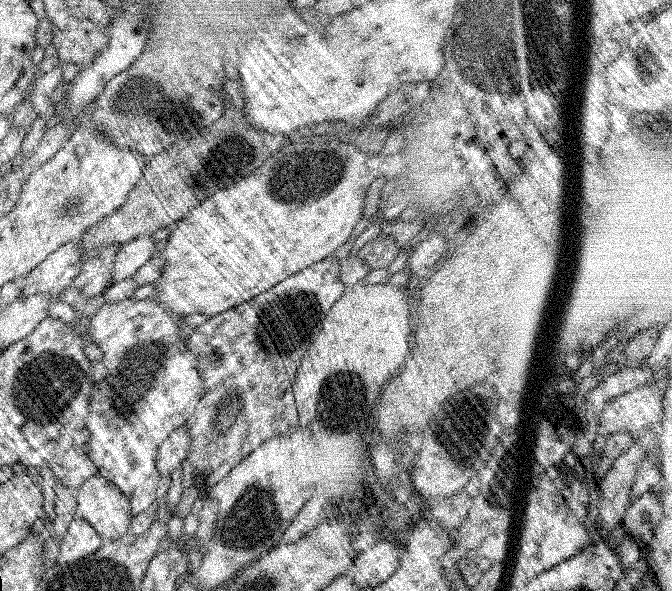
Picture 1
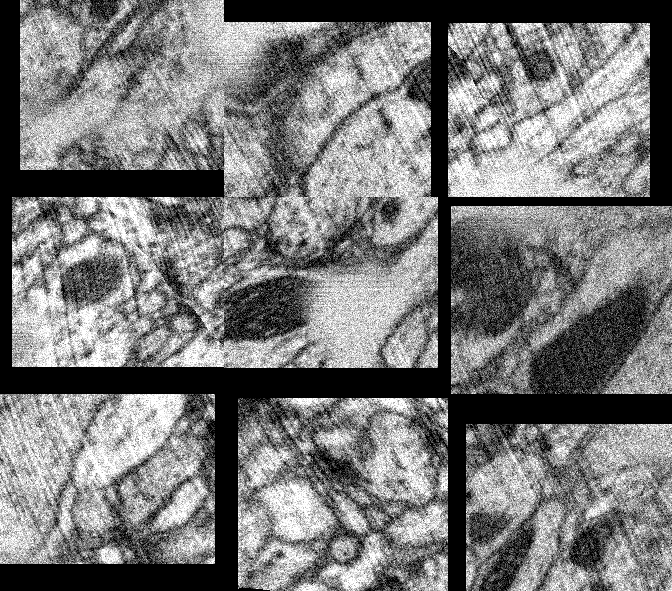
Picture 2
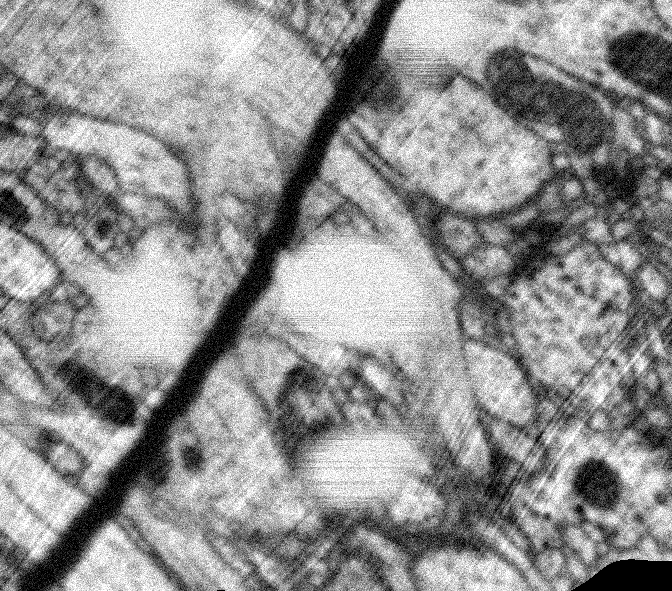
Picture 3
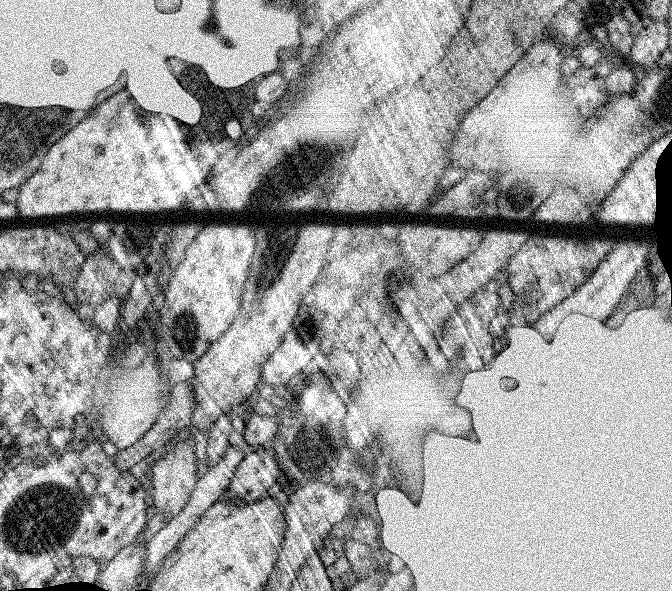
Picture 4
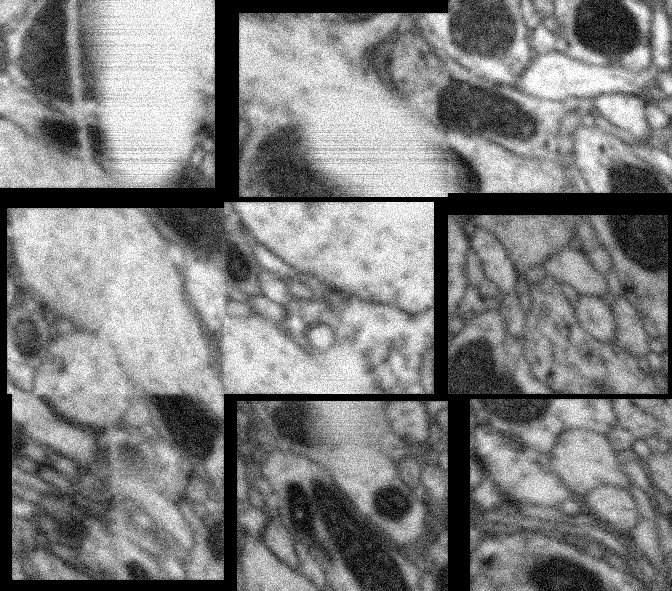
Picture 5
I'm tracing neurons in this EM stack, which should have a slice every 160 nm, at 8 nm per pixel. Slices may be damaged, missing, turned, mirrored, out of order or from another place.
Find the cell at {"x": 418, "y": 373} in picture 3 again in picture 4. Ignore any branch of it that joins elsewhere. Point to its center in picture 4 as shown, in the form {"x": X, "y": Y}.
{"x": 178, "y": 411}

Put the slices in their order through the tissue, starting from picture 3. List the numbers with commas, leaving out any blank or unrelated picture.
3, 4, 2, 5, 1

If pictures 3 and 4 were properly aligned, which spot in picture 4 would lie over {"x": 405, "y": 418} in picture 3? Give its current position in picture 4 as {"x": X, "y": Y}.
{"x": 222, "y": 427}

